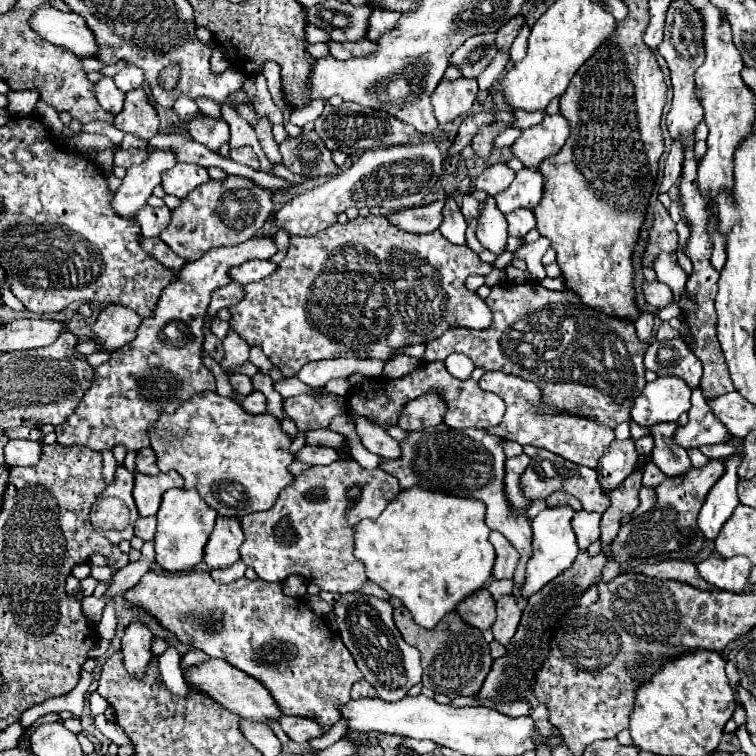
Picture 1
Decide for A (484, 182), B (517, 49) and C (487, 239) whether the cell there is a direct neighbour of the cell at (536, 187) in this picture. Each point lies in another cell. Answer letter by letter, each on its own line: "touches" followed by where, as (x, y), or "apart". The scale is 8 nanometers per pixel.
A: touches (505, 187)
B: apart
C: touches (497, 207)

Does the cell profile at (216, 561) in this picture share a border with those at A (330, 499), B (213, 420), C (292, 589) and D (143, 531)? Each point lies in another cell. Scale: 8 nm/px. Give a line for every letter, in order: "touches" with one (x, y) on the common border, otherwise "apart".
A: touches (244, 537)
B: touches (229, 516)
C: apart
D: apart

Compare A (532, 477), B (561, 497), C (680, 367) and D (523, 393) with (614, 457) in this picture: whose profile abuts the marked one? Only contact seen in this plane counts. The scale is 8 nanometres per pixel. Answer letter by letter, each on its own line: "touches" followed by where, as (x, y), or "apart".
A: touches (600, 482)
B: apart
C: apart
D: touches (604, 452)

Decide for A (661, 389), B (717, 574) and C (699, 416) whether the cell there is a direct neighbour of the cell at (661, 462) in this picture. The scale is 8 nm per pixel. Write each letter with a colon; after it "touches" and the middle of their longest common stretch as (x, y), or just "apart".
A: touches (661, 423)
B: apart
C: touches (675, 440)

